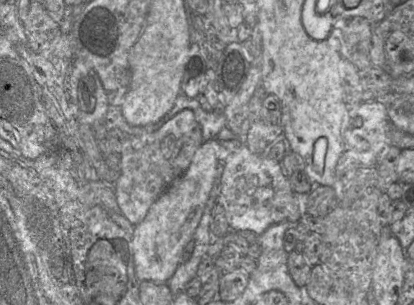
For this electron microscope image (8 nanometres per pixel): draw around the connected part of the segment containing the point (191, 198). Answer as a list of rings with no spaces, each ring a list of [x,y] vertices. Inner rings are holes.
[[[216,139],[203,142],[186,172],[169,186],[150,207],[145,218],[134,226],[131,241],[135,274],[139,281],[169,288],[168,282],[182,263],[182,252],[193,239],[215,184],[219,163],[218,146]]]

